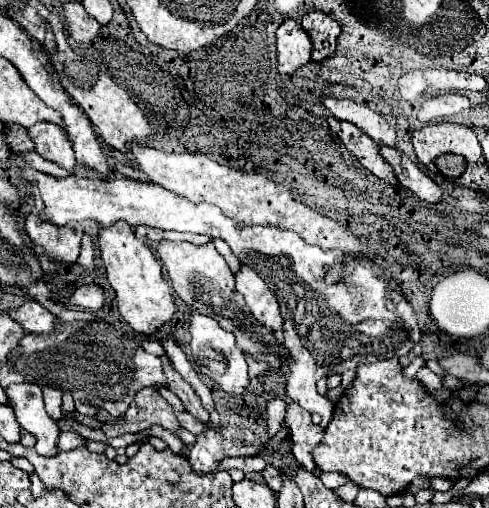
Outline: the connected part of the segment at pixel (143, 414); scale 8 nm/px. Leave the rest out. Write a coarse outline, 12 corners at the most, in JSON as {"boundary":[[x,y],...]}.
{"boundary":[[139,390],[123,418],[75,420],[107,436],[137,434],[153,424],[171,432],[179,422],[163,396]]}

